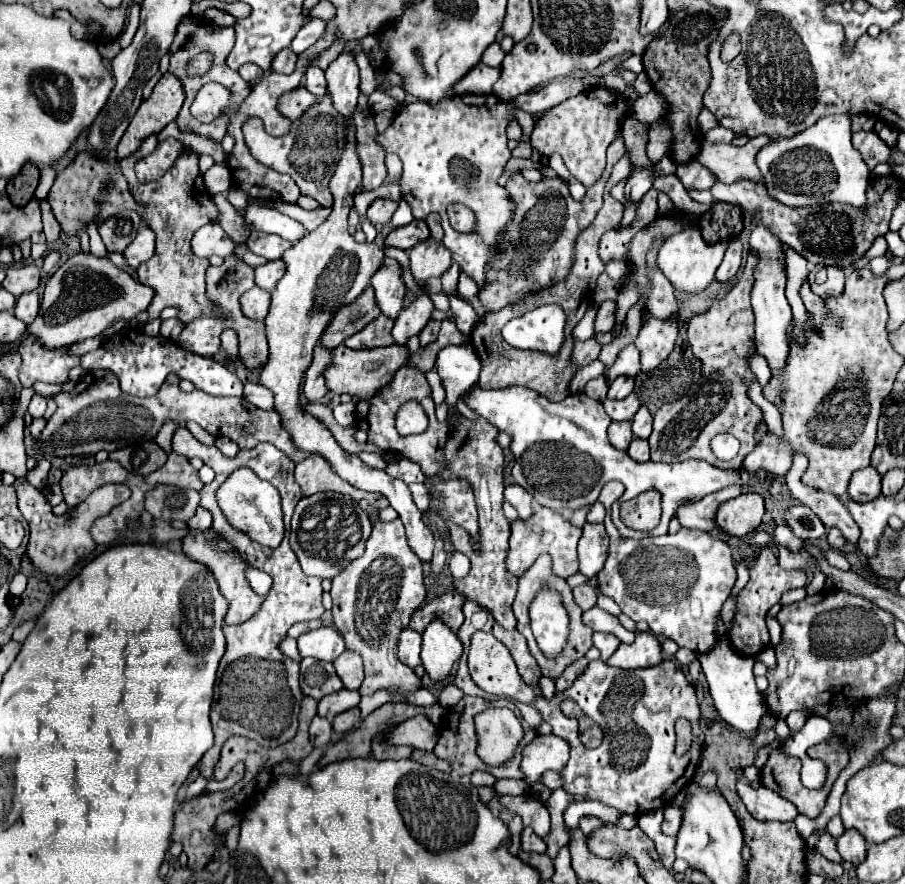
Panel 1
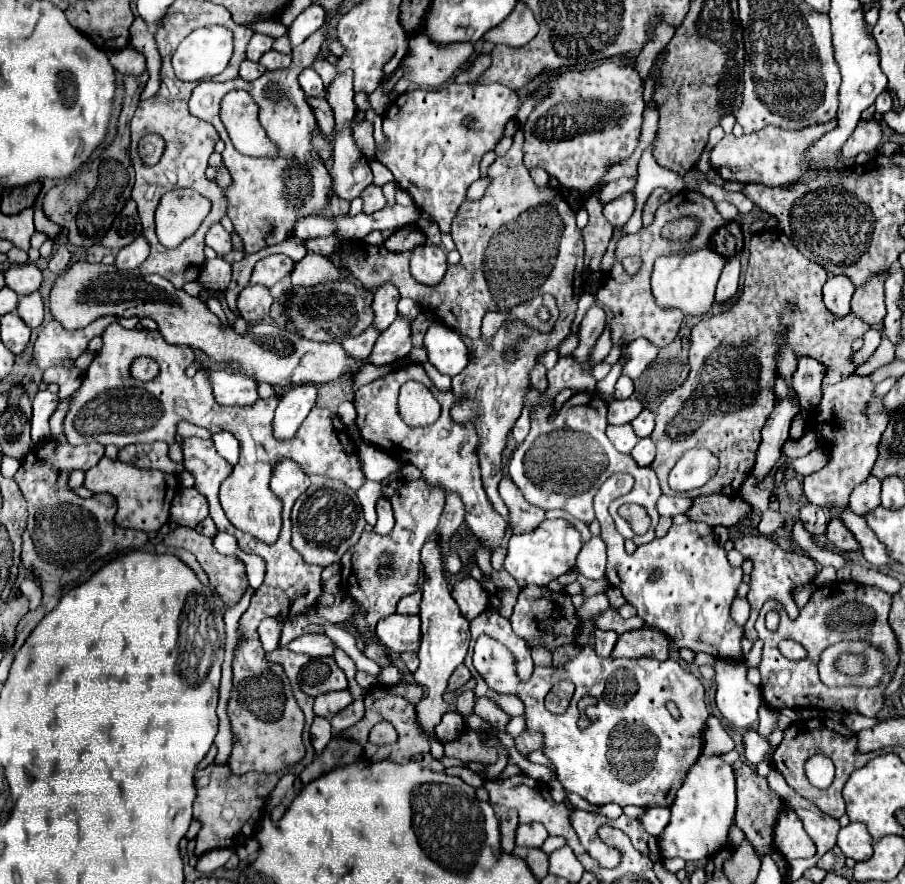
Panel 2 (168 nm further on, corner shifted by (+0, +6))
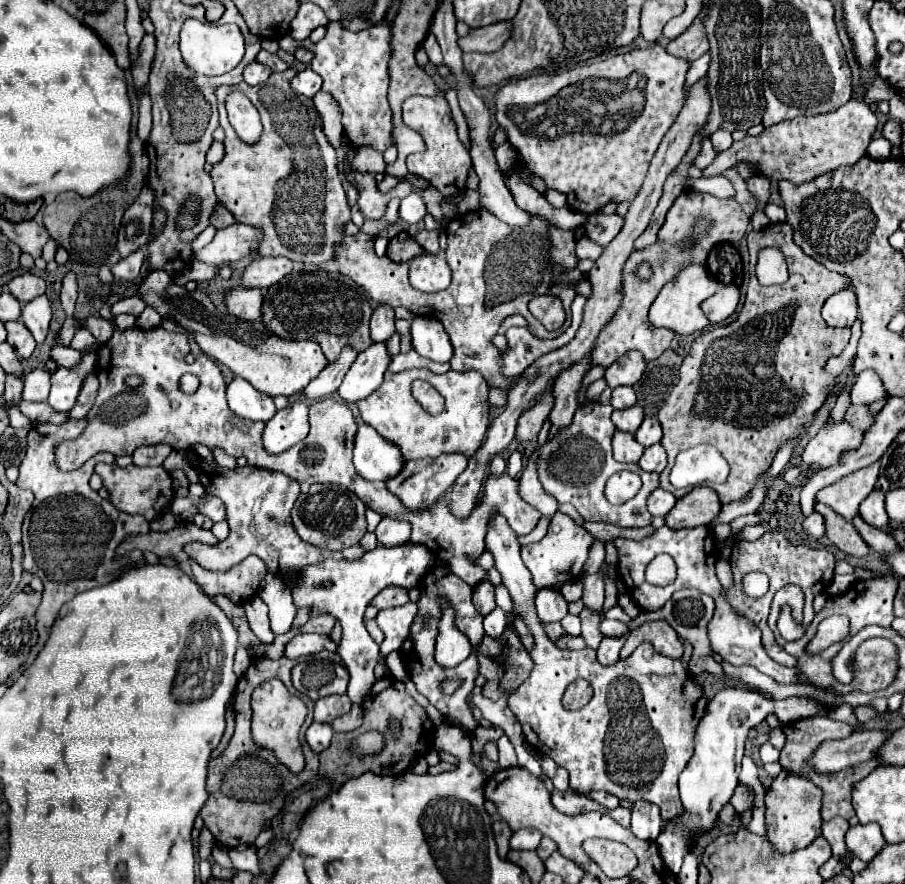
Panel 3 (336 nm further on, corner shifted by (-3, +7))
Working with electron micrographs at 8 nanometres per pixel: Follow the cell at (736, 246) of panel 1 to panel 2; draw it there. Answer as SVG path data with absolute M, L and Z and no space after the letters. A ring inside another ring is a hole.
M728 259L722 269L722 275L718 279L718 287L716 287L716 301L718 303L726 303L728 299L734 297L734 293L738 289L738 275L740 275L740 261Z

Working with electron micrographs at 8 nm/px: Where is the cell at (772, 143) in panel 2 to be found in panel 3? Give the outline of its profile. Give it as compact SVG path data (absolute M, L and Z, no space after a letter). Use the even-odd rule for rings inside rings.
M849 100L835 112L817 116L799 116L787 122L779 122L771 128L765 128L765 132L759 136L747 136L739 142L733 142L729 150L717 154L711 166L703 170L703 176L713 178L737 162L753 162L759 174L767 174L773 180L791 180L799 184L805 180L813 180L819 174L825 174L827 170L835 170L843 164L849 166L857 162L859 156L867 150L875 134L875 128L877 128L877 116L873 114L873 110L863 102Z

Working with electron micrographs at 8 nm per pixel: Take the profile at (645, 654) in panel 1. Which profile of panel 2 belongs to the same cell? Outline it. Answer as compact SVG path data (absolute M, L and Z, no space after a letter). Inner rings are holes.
M640 627L622 633L612 651L614 659L640 659L652 657L658 661L668 659L668 637L654 627Z

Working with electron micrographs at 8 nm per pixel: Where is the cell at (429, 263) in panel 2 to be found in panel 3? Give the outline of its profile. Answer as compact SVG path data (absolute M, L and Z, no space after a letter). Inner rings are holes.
M425 252L409 262L409 282L421 292L441 292L451 284L451 268L443 256Z

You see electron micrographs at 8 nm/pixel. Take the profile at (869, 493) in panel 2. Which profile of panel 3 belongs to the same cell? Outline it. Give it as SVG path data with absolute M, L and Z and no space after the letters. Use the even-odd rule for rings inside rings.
M873 490L859 506L861 518L875 526L875 528L887 528L889 526L889 516L885 512L885 494L879 490Z

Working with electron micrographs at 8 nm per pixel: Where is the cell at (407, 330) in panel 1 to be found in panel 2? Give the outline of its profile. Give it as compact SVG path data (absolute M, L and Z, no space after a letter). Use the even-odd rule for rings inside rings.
M396 317L396 321L380 333L368 363L390 365L400 357L406 357L412 349L412 319Z

